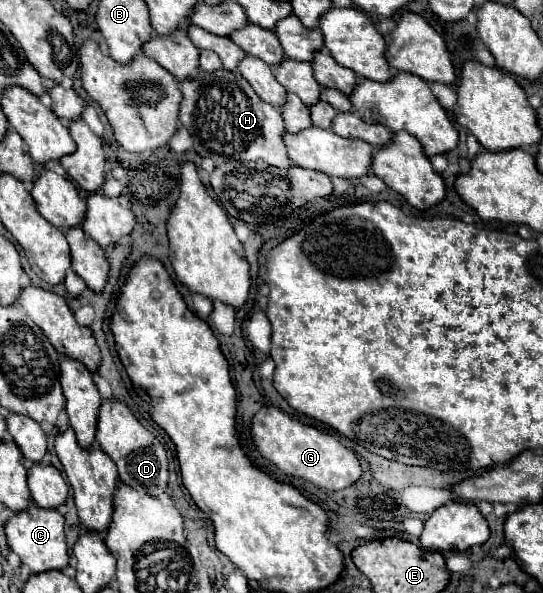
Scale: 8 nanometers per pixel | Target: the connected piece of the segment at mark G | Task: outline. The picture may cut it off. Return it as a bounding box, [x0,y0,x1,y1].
[249,406,361,490]

